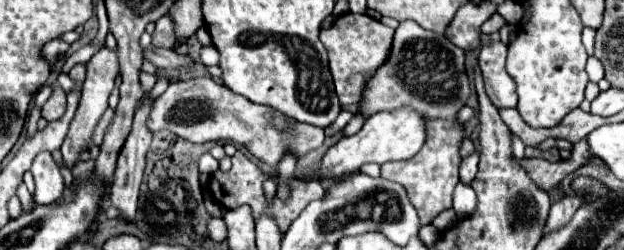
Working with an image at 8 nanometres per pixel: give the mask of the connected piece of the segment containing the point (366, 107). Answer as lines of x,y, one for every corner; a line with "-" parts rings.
410,19
398,25
386,61
366,81
362,91
358,115
364,119
376,111
396,111
400,107
414,107
426,119
424,147
408,161
382,165
382,177
406,189
422,225
428,225
438,213
452,207
452,193
458,185
462,161
460,143
464,139
464,127
456,121
456,115
468,97
470,81
464,69
464,49
450,43
444,35
422,29

